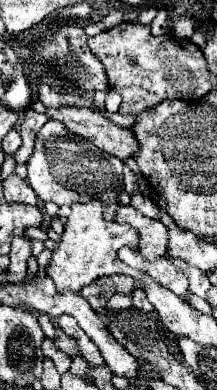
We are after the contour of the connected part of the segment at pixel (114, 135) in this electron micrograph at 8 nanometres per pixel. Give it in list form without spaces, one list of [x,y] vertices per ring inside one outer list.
[[[41,102],[29,106],[35,112],[47,114],[53,120],[59,120],[69,132],[83,136],[93,142],[99,150],[125,160],[137,154],[137,140],[129,128],[121,128],[113,124],[107,116],[97,110],[79,108],[79,106],[61,106],[61,108],[45,108]]]

